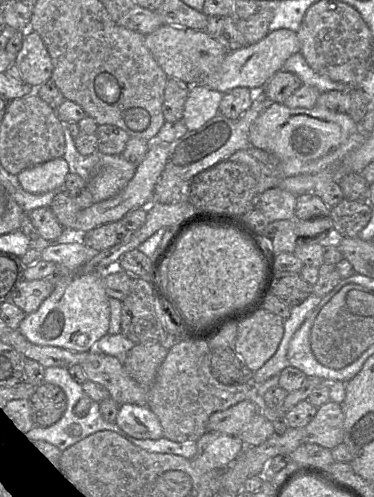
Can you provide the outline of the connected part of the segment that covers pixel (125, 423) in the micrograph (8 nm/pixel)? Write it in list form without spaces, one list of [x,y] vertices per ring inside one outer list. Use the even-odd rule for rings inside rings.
[[[120,404],[114,422],[124,433],[136,439],[159,439],[163,436],[158,417],[147,405]]]

